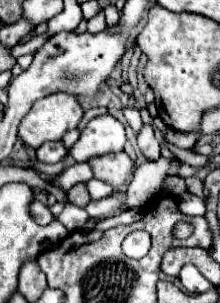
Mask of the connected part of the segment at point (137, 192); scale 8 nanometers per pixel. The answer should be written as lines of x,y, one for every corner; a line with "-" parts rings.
161,157
155,163
143,163
137,167
133,181
129,183
127,189
127,197
123,201
123,207
119,211
115,211
113,215
102,216
99,218
90,217
86,222
83,230
90,232
94,229
97,222
106,218
118,216
123,211
129,211
133,207
145,207
151,199
155,199
159,195
159,183
163,183
167,169
169,169
171,161

